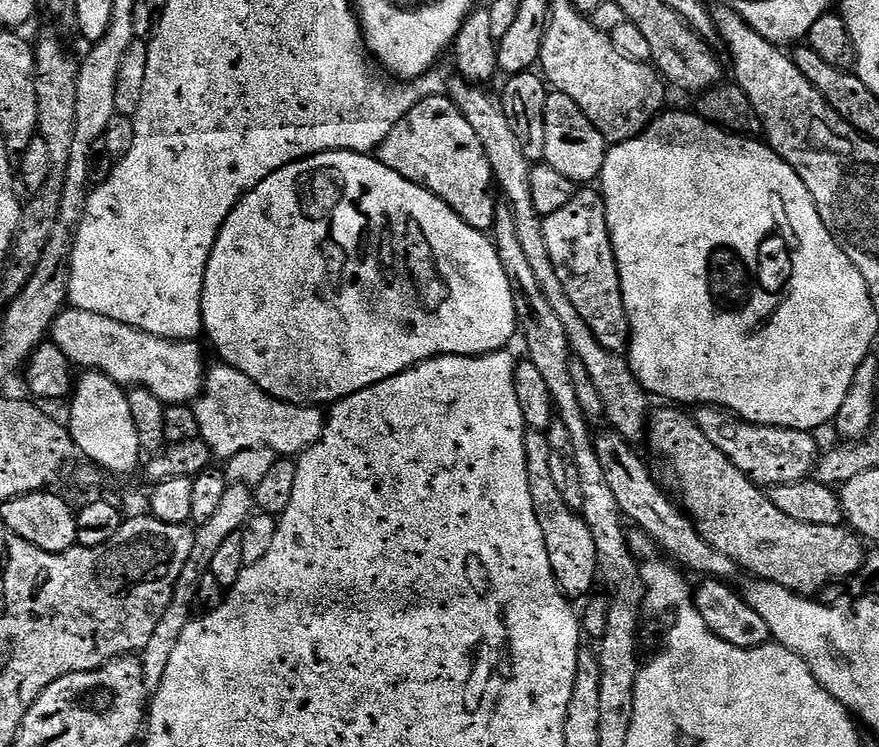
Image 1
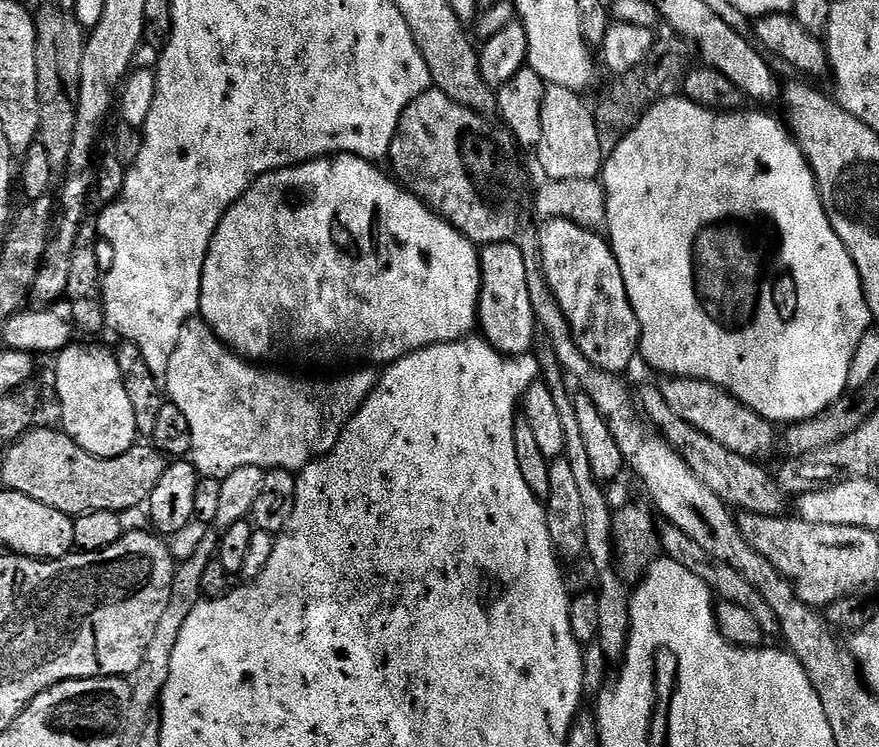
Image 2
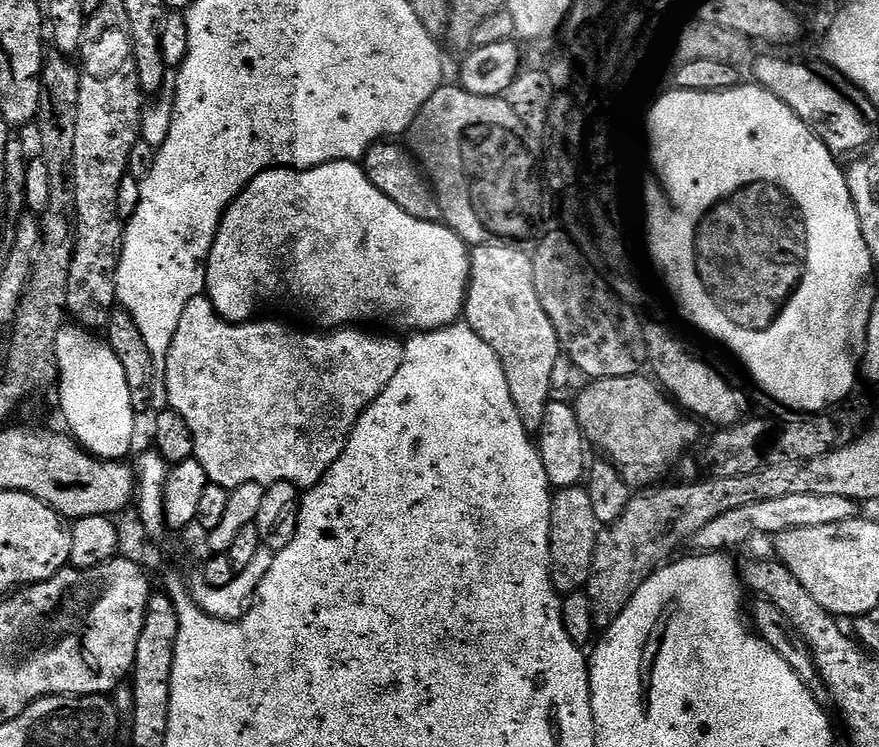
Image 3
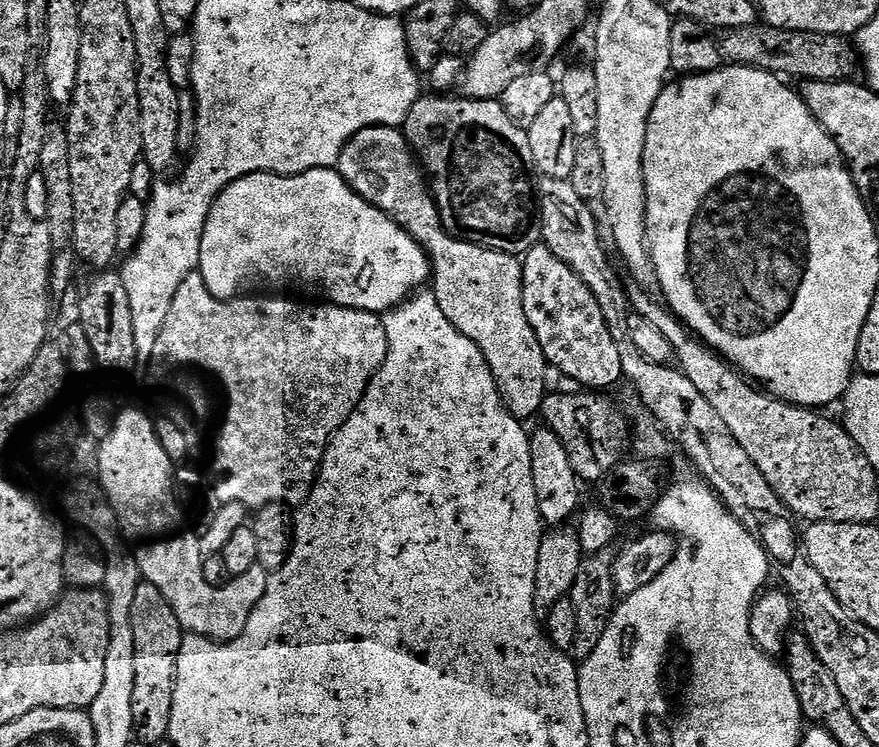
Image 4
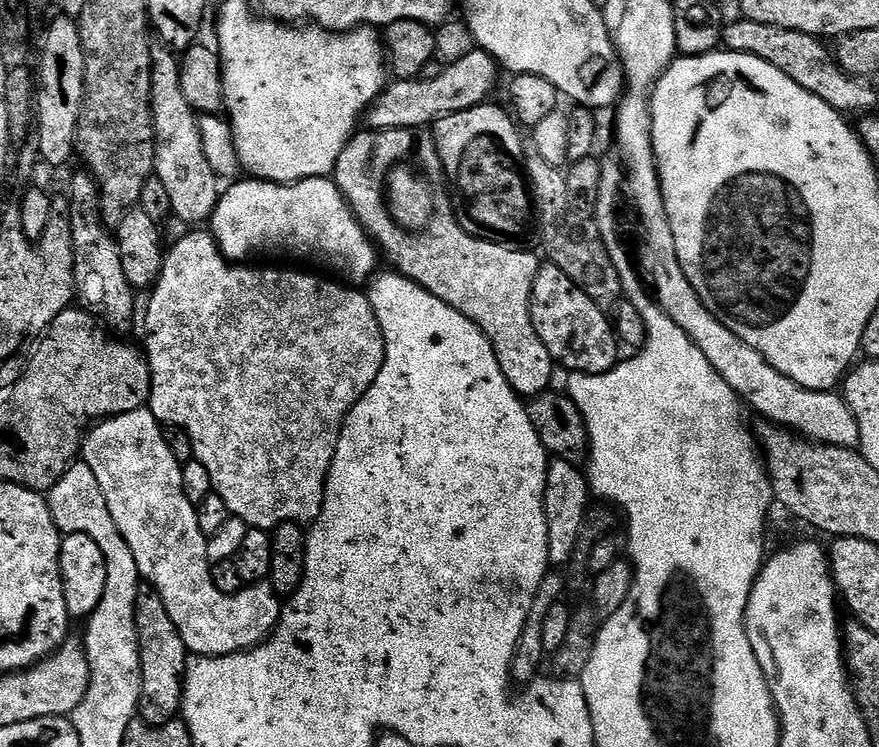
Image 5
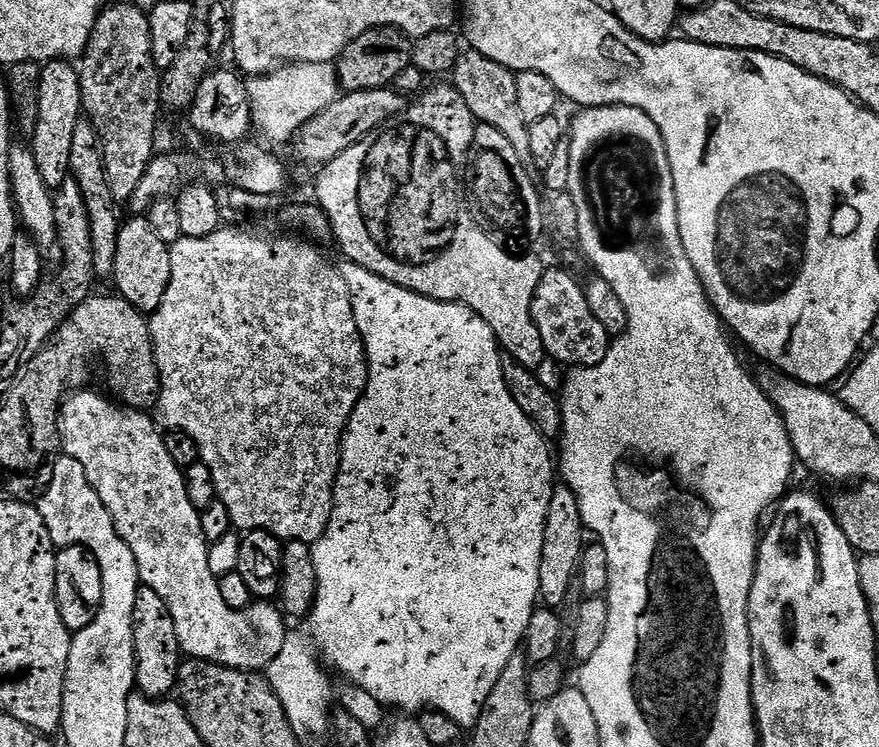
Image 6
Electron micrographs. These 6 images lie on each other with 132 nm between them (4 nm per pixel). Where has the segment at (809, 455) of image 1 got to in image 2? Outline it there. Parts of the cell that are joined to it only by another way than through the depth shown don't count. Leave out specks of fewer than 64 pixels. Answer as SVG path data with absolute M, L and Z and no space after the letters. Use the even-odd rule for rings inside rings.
M667 377L662 382L659 390L670 410L726 449L742 454L749 460L764 462L767 461L767 456L778 448L778 432L772 429L775 427L716 384L684 377Z

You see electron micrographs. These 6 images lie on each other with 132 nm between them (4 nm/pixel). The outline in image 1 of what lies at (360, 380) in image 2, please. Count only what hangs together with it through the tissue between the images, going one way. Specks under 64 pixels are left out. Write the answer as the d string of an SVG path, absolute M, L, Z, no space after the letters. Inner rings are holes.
M223 362L217 365L217 368L207 369L204 391L194 401L200 439L206 442L206 446L210 446L213 457L220 459L221 456L221 461L227 462L232 456L241 454L244 450L266 447L281 457L292 458L297 454L303 454L322 438L326 416L319 407L311 404L287 404L285 400L279 400L264 392L253 380L246 378L246 374L234 370L230 365Z

